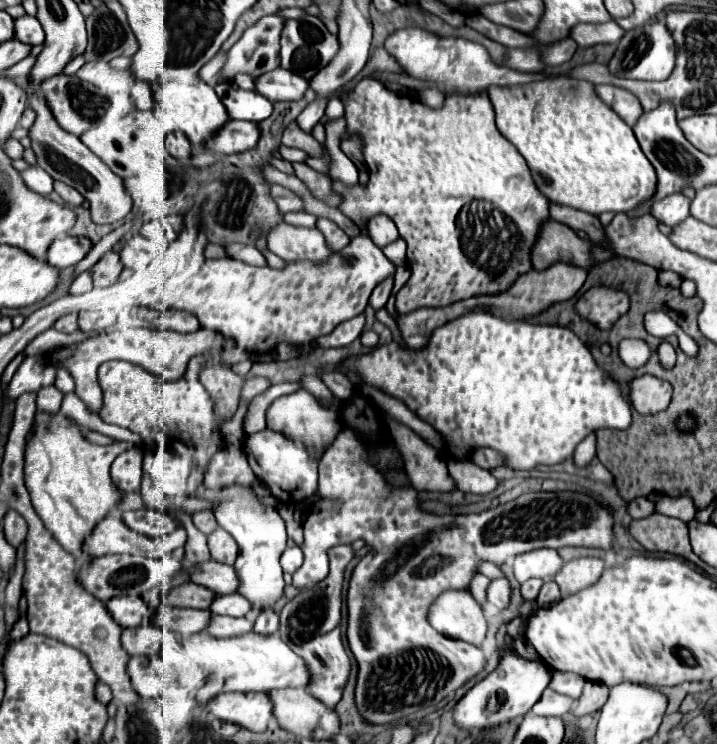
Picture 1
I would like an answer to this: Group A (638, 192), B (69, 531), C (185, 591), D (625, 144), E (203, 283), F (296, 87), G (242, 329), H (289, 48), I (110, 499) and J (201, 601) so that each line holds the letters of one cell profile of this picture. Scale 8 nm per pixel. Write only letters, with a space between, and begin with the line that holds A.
A D
B I
C J
E G
F
H

